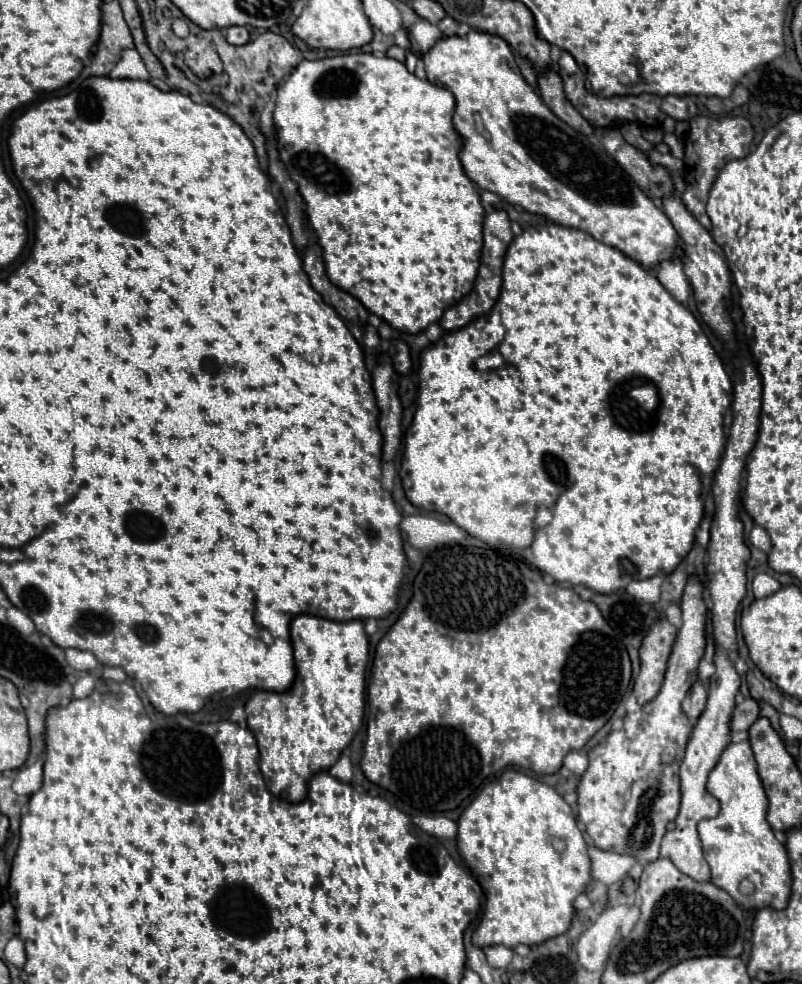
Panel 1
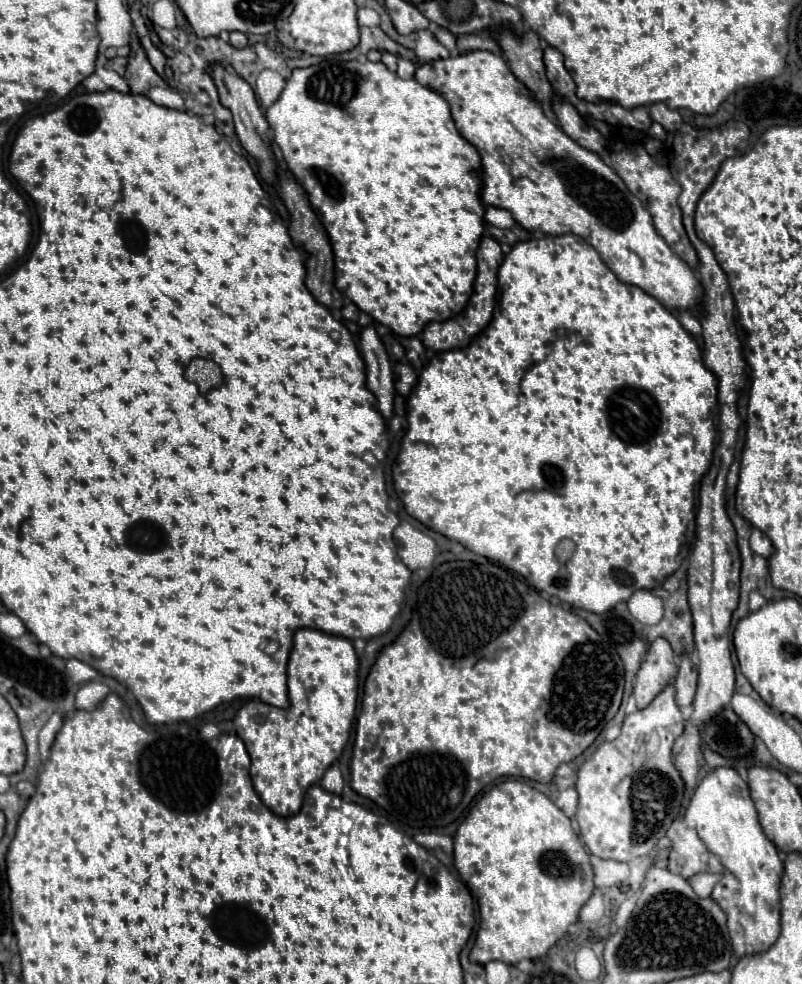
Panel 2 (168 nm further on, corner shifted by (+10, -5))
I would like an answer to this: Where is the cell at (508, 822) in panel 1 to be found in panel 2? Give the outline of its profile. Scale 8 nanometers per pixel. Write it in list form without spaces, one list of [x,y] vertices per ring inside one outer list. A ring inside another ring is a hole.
[[[504,780],[498,786],[494,786],[490,792],[486,792],[484,796],[478,798],[472,808],[472,812],[458,826],[458,830],[454,834],[454,866],[460,872],[460,878],[464,880],[464,884],[472,892],[472,896],[478,900],[478,908],[480,908],[480,926],[478,926],[478,932],[476,932],[476,942],[474,942],[474,946],[470,950],[470,960],[472,962],[478,962],[478,964],[486,964],[488,960],[502,960],[506,964],[516,964],[522,958],[534,960],[534,958],[544,956],[548,952],[548,948],[554,946],[566,934],[568,926],[578,920],[578,910],[582,908],[582,904],[594,892],[590,858],[588,858],[588,854],[586,854],[580,838],[572,830],[570,818],[548,796],[544,796],[542,792],[538,792],[538,790],[526,786],[524,782],[518,782],[518,780]]]

